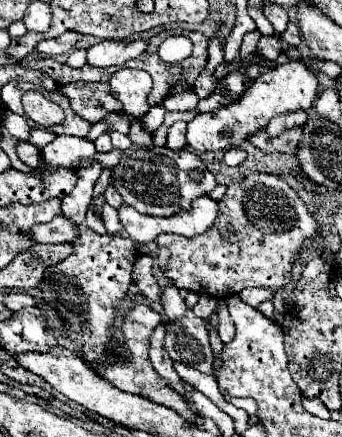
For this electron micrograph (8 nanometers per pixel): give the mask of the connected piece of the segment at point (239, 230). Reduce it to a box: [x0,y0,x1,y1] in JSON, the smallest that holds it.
[157,173,317,299]

